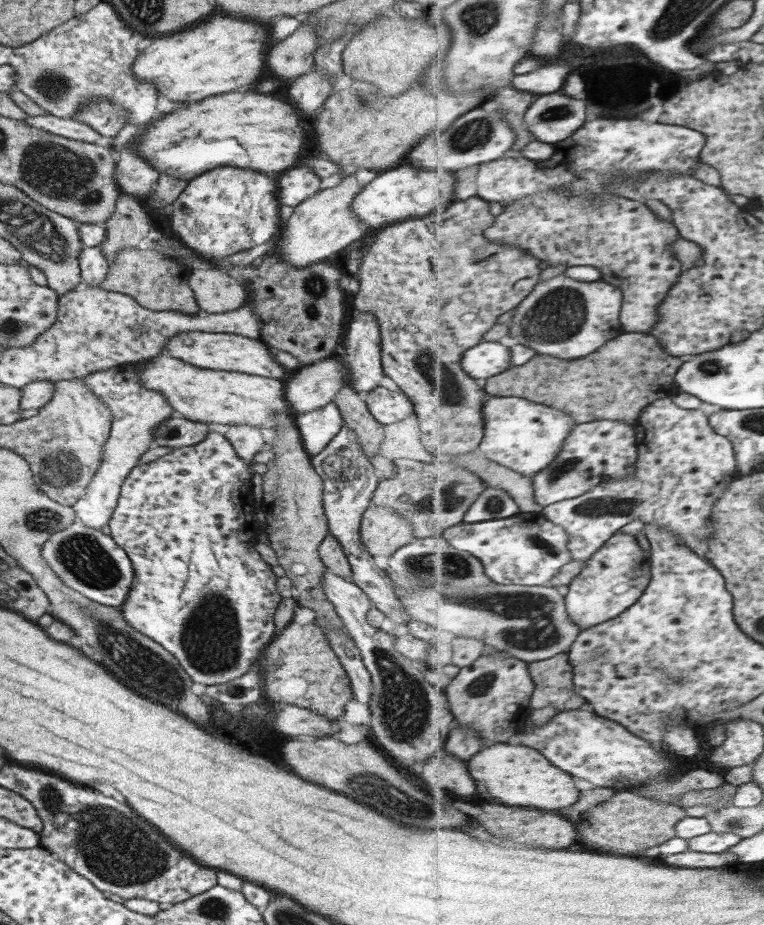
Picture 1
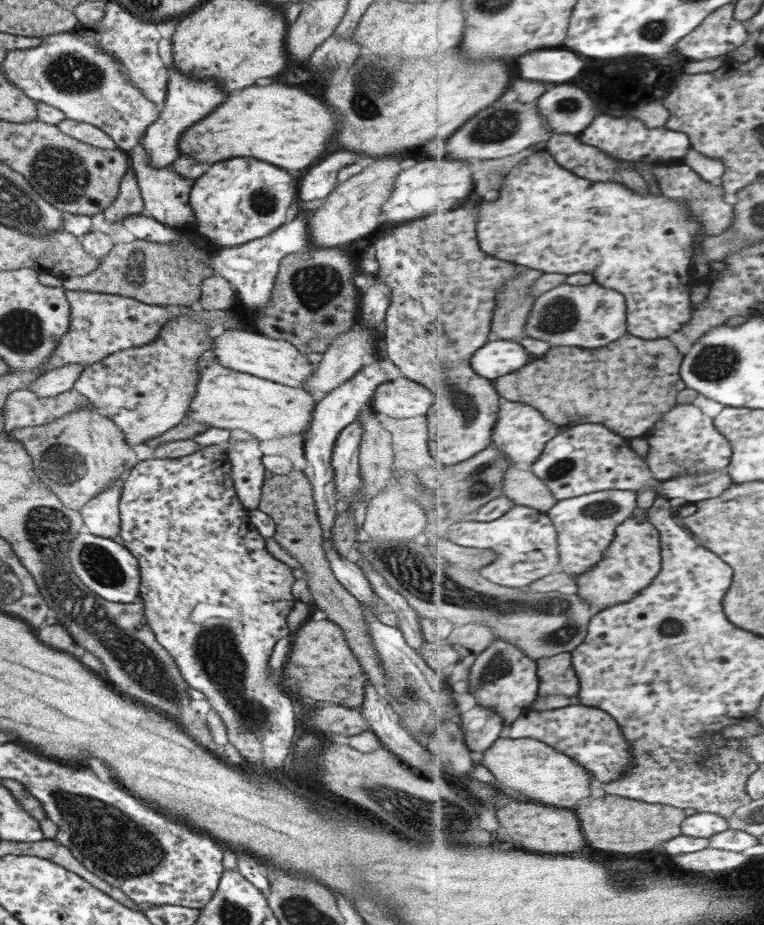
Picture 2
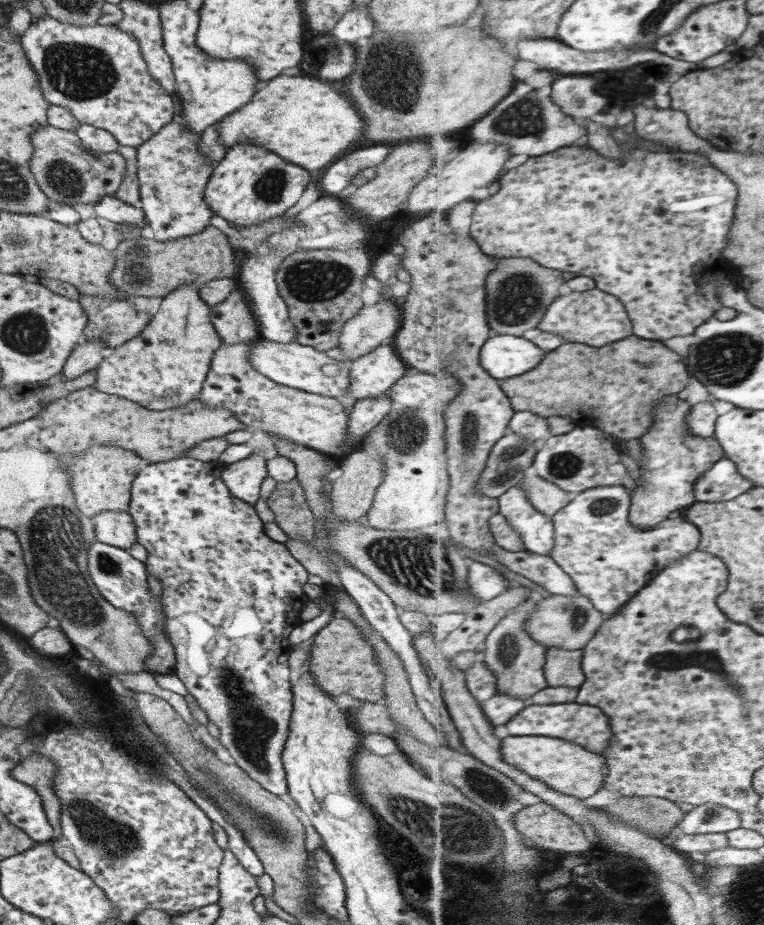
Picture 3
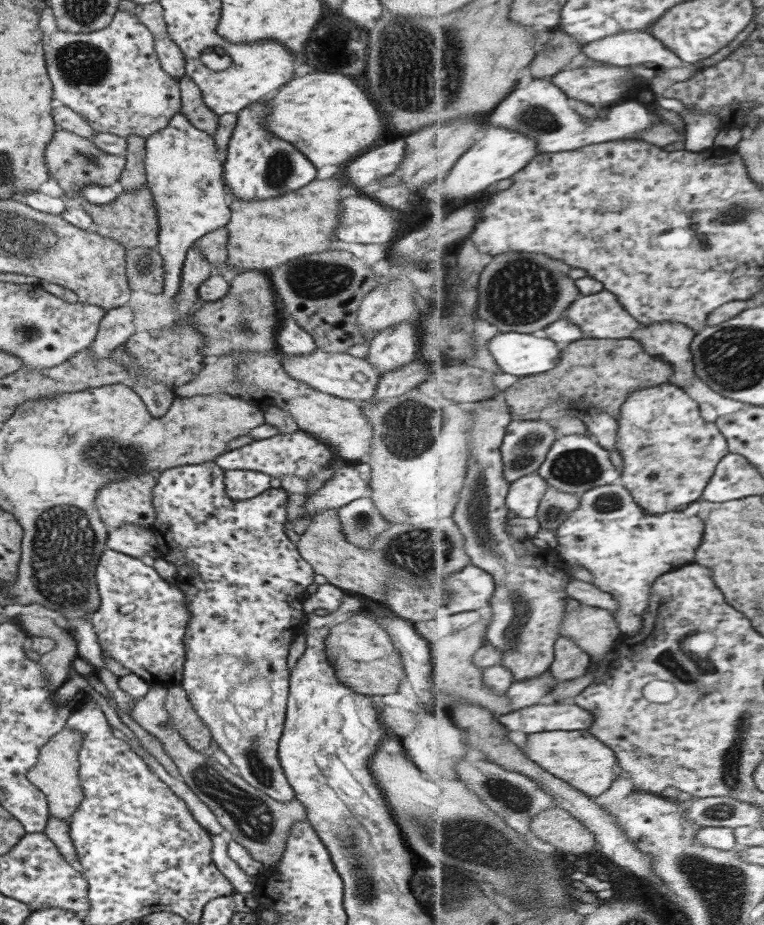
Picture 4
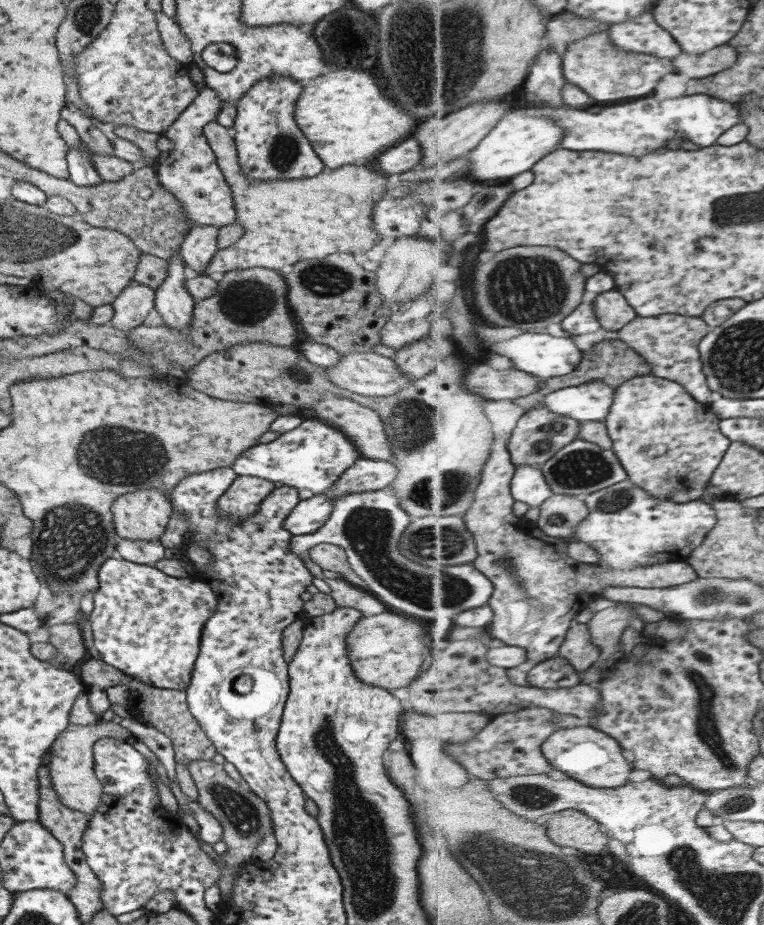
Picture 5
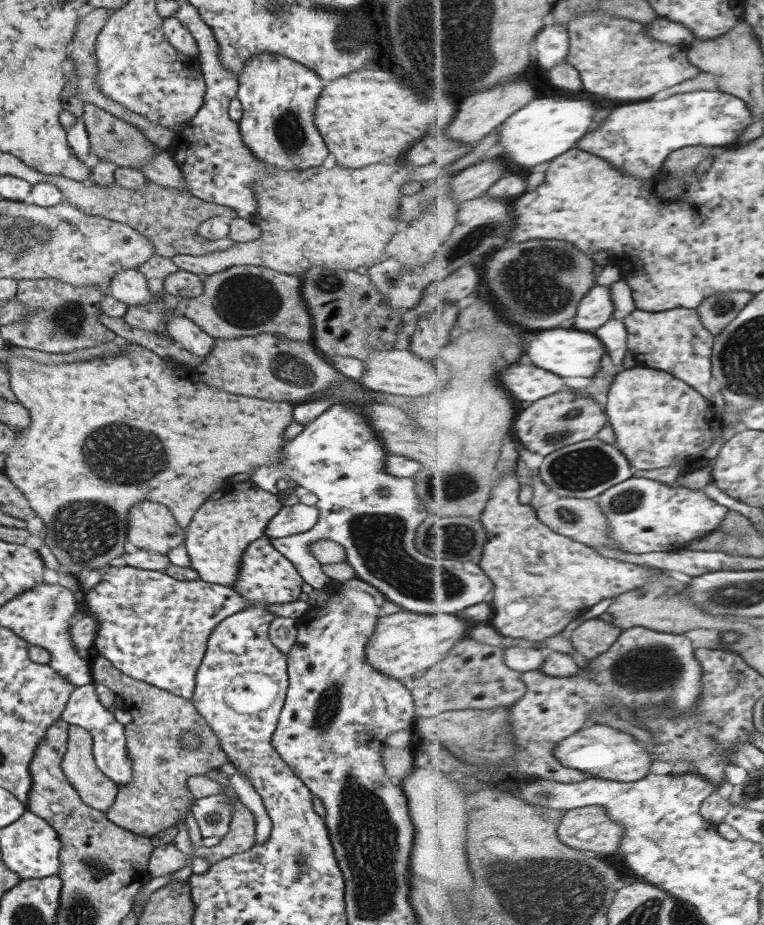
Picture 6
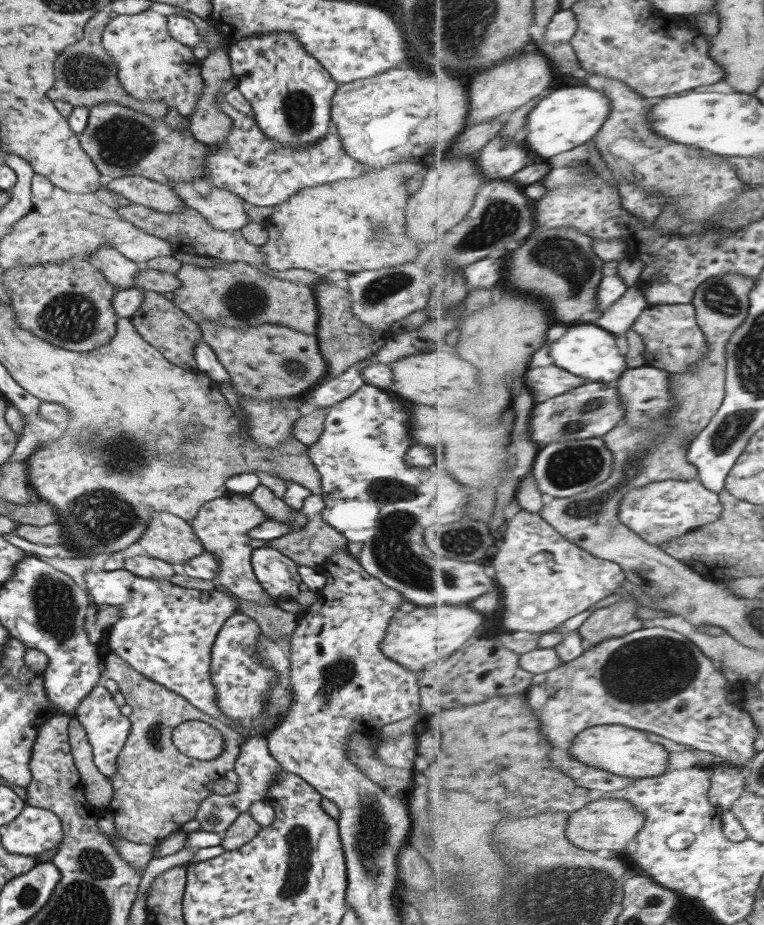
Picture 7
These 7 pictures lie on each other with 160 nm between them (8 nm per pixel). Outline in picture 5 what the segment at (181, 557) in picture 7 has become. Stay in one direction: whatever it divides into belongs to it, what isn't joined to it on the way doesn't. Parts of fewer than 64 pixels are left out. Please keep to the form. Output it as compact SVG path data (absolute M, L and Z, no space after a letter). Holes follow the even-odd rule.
M158 488L126 492L110 506L114 531L119 539L160 540L172 513L169 500Z

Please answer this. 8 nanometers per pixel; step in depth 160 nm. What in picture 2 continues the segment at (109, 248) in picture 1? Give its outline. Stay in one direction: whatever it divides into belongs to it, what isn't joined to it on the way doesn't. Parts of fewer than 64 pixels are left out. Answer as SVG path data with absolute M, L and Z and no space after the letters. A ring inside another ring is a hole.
M123 152L128 159L128 169L120 181L119 192L113 202L105 208L103 218L109 224L121 222L127 216L145 216L143 202L139 195L134 170L130 166L129 153Z

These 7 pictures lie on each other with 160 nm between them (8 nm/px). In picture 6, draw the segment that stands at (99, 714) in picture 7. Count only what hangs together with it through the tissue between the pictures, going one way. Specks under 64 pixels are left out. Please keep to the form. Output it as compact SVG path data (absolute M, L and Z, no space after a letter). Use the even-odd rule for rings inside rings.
M93 683L75 687L60 714L60 720L63 720L68 726L76 725L89 732L92 739L92 755L95 766L109 780L112 780L118 789L126 785L131 778L131 765L126 755L124 741L124 726L116 722L111 715L112 713L99 703L95 687Z

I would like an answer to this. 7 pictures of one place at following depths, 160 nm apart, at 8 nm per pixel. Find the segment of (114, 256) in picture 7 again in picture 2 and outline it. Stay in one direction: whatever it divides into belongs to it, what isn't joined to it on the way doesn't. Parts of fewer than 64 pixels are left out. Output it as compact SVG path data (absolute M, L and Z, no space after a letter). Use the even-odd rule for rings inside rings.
M64 364L56 369L45 371L39 378L32 380L25 389L29 389L40 397L56 397L72 388L83 366L80 364Z

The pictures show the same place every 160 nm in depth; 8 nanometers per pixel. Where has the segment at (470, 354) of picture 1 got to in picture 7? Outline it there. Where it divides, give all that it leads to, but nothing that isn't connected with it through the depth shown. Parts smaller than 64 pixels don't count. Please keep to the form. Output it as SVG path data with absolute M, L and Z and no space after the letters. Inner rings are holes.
M595 321L587 322L583 326L575 326L575 328L559 334L559 338L554 338L550 344L553 346L551 346L551 350L548 350L548 354L553 358L553 364L586 378L589 382L601 380L606 383L617 382L628 369L627 360L617 346L615 335L601 326L597 326Z

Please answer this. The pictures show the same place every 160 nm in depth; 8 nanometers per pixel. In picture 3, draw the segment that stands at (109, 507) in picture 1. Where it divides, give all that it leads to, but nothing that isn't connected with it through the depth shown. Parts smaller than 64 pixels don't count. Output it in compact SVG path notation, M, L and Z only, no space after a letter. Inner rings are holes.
M185 283L168 292L160 302L158 312L151 317L147 326L132 339L108 351L94 370L95 390L122 399L130 400L152 411L164 411L183 407L190 400L197 398L206 377L214 350L221 344L218 334L210 320L210 310L198 295L193 283ZM106 510L91 518L95 541L126 550L131 544L135 544L136 528L129 514L118 510Z

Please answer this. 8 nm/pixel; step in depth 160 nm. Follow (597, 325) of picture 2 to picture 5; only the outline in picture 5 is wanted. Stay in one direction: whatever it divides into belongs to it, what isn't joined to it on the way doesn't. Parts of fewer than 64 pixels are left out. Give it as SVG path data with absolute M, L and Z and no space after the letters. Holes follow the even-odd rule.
M621 288L600 294L594 301L597 320L605 331L620 331L637 319L636 308L621 292Z

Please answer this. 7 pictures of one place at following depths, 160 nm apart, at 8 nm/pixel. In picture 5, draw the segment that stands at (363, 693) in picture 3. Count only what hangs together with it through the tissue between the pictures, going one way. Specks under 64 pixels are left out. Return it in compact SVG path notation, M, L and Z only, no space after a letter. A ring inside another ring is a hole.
M389 610L373 616L362 616L353 625L349 634L346 634L349 668L353 670L353 676L359 679L361 684L369 684L385 690L410 688L419 676L423 660L431 646L436 641L443 643L454 634L456 632L450 623L427 623Z

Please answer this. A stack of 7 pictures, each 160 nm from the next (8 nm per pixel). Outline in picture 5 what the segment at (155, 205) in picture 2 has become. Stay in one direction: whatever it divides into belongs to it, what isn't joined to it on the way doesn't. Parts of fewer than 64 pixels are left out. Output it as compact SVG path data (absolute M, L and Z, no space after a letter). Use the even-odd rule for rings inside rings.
M207 85L198 90L191 104L159 134L155 144L156 178L161 188L171 193L181 206L183 216L191 228L219 228L235 221L235 210L231 190L223 179L222 172L216 163L216 156L210 149L202 128L216 120L222 102L216 92ZM179 253L167 259L167 277L154 289L154 310L172 330L188 330L194 299L185 290L187 268Z

